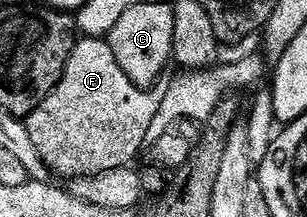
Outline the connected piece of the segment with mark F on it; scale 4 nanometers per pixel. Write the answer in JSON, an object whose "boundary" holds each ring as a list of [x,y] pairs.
{"boundary":[[[84,37],[77,40],[76,45],[72,48],[70,59],[64,68],[64,78],[56,82],[56,88],[53,89],[51,95],[39,105],[33,113],[28,114],[26,124],[30,133],[30,139],[33,140],[34,146],[40,152],[40,158],[44,160],[45,166],[49,170],[52,169],[56,173],[61,173],[64,179],[71,179],[73,177],[93,177],[99,173],[106,171],[114,171],[115,169],[122,169],[133,164],[132,160],[141,153],[145,148],[146,142],[149,140],[148,132],[152,129],[152,124],[156,121],[156,116],[160,113],[160,105],[162,109],[162,101],[155,97],[155,92],[139,89],[134,82],[122,71],[122,67],[118,67],[118,59],[114,59],[114,51],[108,45],[107,40],[99,37]]]}

